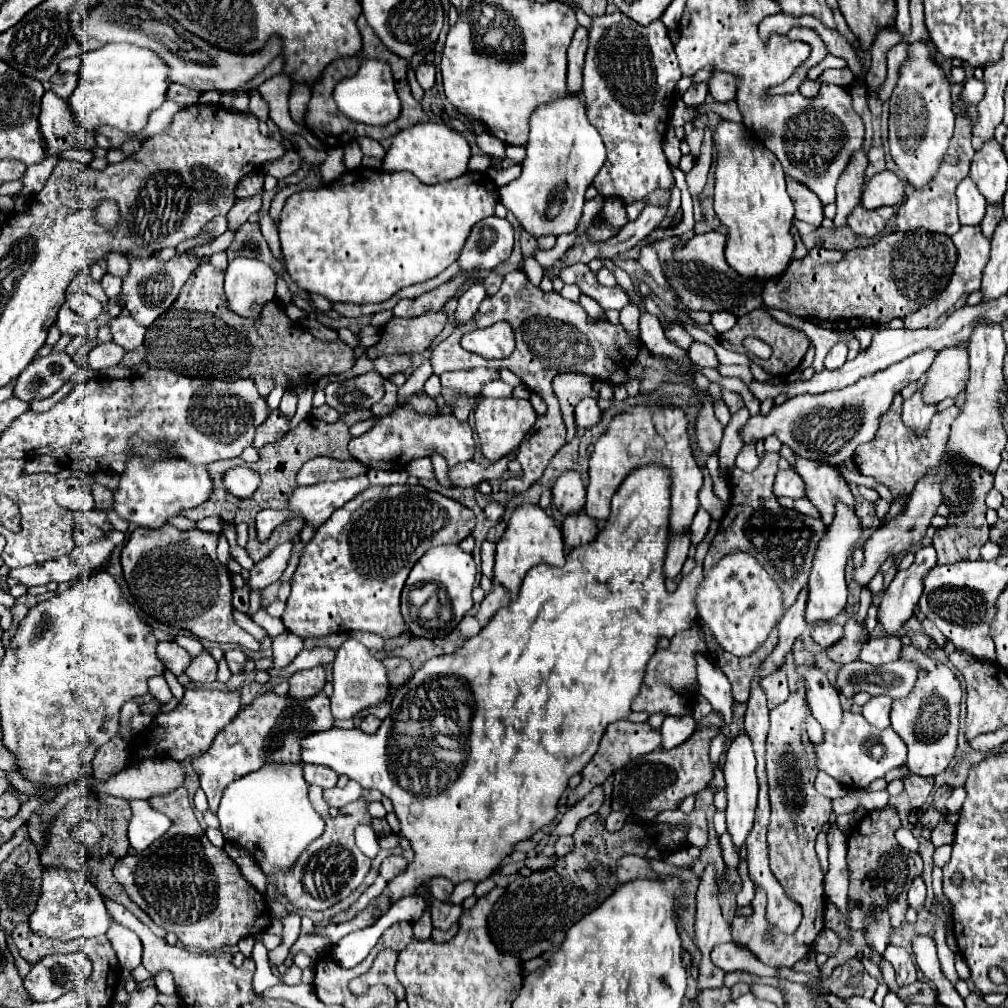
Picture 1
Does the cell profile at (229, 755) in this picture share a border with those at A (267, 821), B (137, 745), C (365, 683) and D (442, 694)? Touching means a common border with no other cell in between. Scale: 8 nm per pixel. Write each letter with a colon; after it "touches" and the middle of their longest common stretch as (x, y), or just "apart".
A: touches (250, 773)
B: touches (215, 736)
C: touches (330, 709)
D: touches (308, 736)

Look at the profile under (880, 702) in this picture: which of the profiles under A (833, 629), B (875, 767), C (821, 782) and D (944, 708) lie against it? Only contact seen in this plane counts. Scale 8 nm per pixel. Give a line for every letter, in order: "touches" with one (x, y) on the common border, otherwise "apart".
A: apart
B: touches (870, 723)
C: apart
D: touches (889, 713)

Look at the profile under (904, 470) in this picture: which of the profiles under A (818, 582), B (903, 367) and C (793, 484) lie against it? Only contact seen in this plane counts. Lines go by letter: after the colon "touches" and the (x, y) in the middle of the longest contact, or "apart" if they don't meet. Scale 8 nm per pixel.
A: apart
B: touches (877, 428)
C: apart

